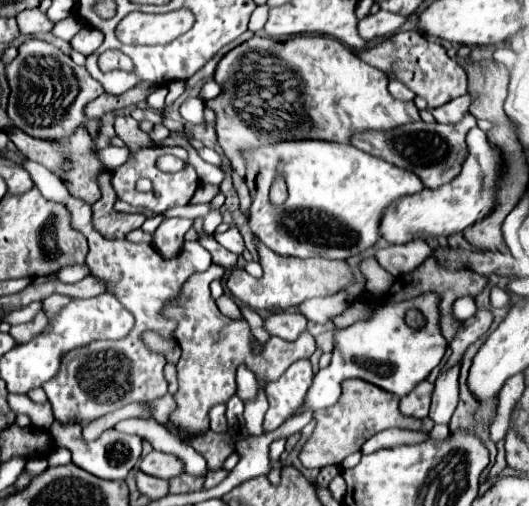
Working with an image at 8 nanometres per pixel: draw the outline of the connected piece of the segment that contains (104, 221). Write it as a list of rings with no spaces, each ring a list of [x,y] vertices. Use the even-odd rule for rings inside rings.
[[[109,172],[99,178],[101,198],[93,204],[93,226],[105,238],[125,238],[131,230],[141,228],[145,214],[125,214],[115,210],[115,192],[109,182]]]

